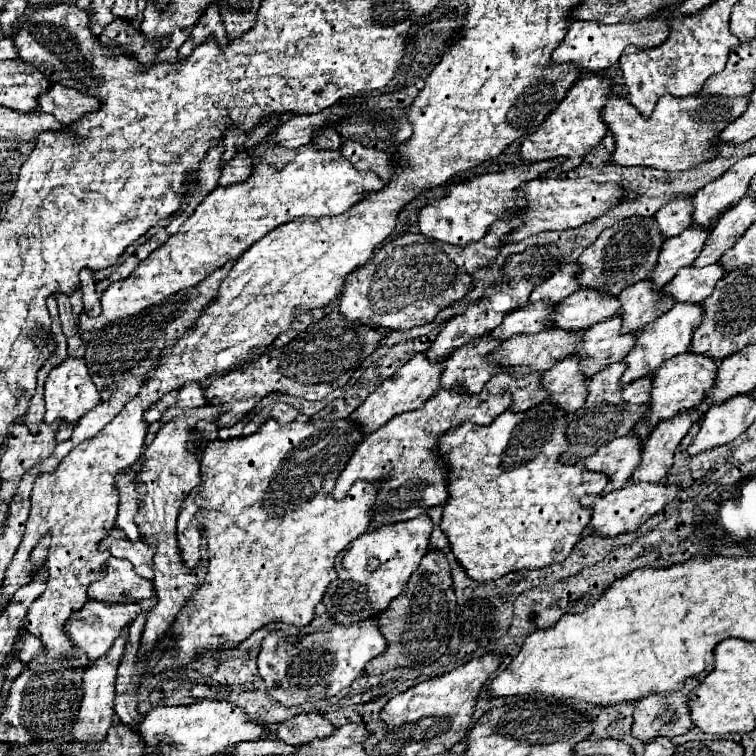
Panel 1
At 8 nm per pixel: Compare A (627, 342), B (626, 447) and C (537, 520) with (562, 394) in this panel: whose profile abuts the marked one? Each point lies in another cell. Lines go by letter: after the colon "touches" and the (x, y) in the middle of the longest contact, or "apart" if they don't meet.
A: touches (580, 366)
B: apart
C: touches (558, 405)

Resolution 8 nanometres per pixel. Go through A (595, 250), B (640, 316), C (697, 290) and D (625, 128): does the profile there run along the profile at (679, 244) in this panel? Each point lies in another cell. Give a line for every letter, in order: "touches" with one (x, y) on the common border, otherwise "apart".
A: touches (658, 256)
B: touches (653, 284)
C: touches (676, 274)
D: apart

